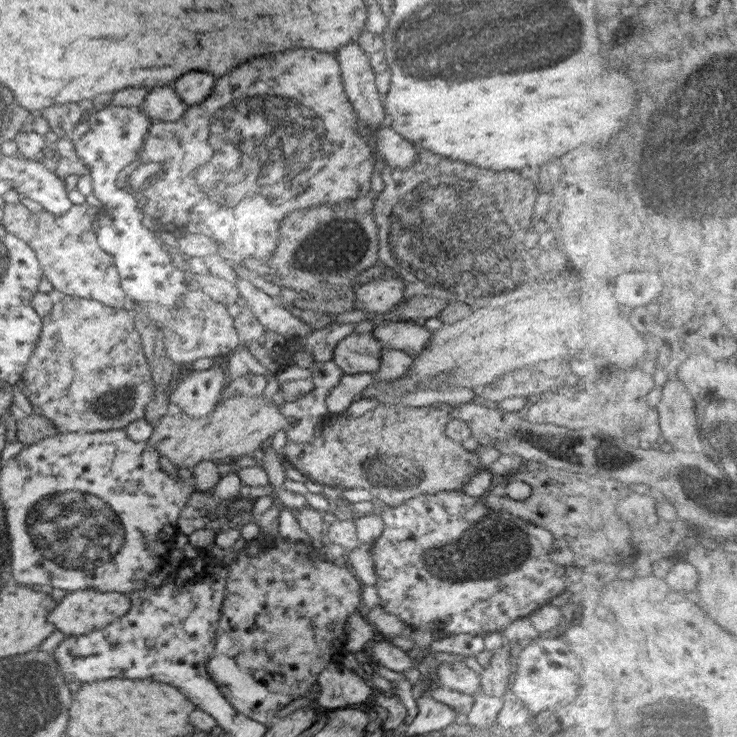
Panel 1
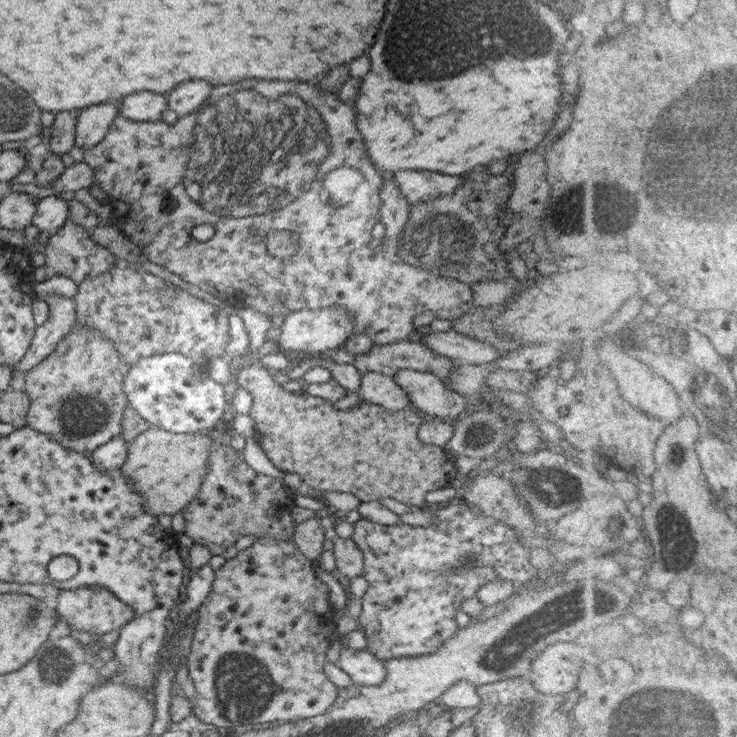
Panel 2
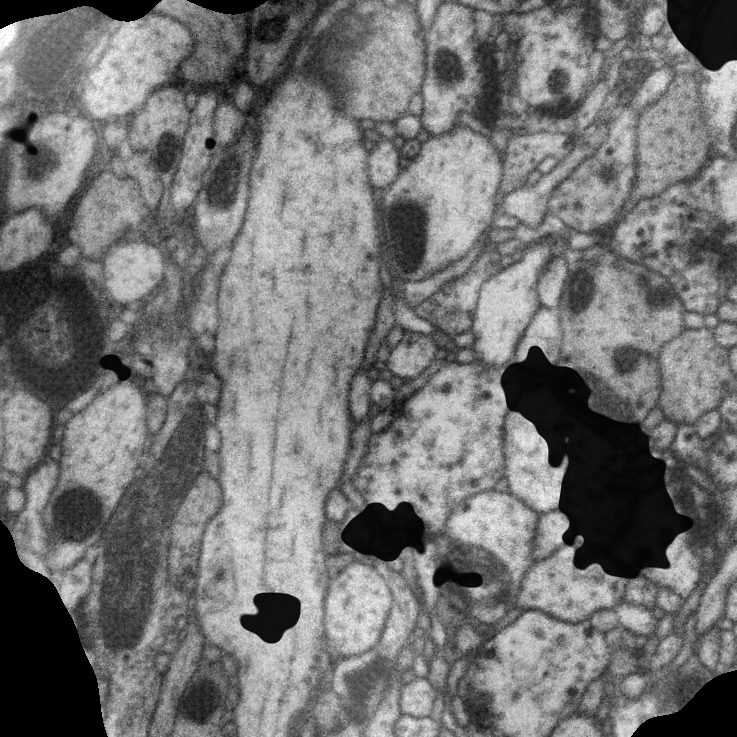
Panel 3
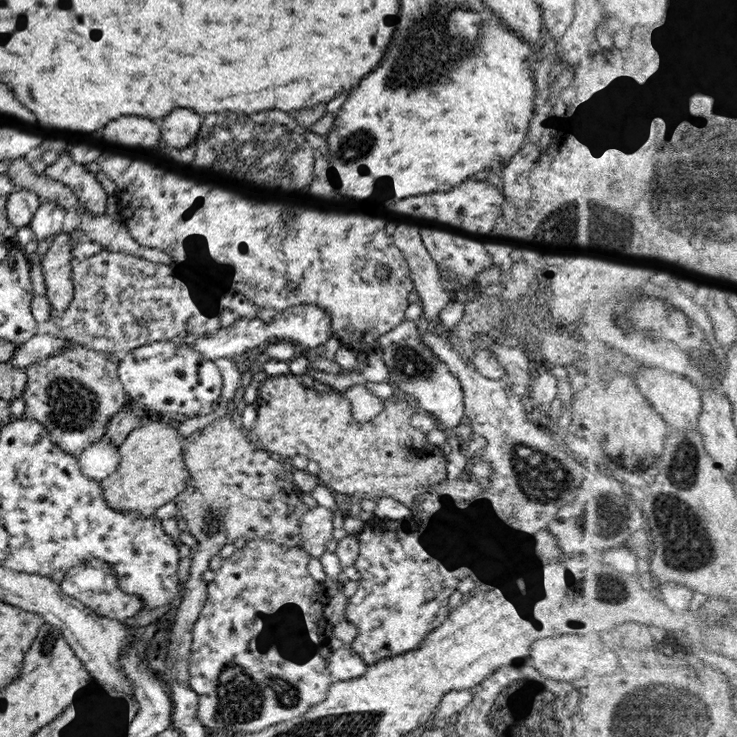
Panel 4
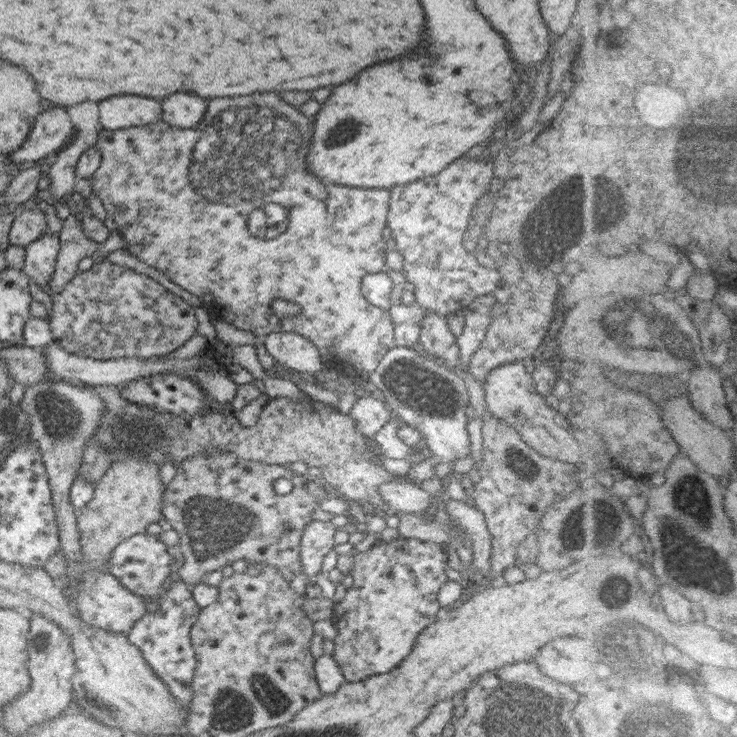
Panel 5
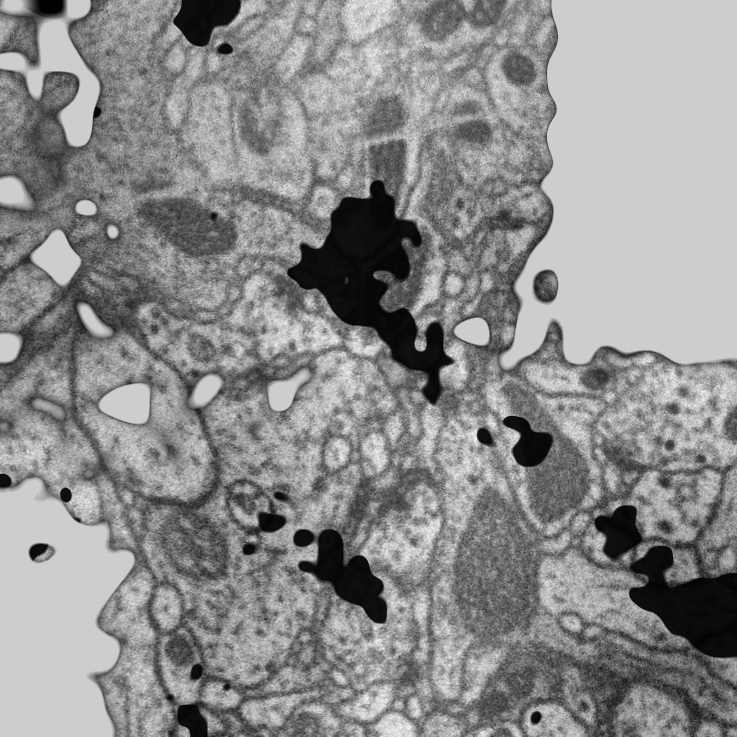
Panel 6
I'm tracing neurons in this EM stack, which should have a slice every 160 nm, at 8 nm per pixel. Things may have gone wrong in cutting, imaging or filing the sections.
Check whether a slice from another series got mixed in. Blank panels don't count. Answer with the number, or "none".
3

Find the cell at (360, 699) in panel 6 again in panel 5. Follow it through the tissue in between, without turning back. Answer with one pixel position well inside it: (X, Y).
(40, 257)

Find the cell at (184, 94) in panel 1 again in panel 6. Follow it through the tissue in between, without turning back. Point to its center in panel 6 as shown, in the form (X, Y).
(167, 612)

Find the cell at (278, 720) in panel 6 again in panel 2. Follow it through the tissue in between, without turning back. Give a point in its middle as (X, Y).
(92, 124)

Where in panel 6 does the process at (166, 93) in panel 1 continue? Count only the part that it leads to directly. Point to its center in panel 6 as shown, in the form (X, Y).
(181, 664)

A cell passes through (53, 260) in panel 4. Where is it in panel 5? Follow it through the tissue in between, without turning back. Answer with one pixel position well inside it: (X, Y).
(74, 246)

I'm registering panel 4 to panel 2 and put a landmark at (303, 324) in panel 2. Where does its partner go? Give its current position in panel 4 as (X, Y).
(308, 304)

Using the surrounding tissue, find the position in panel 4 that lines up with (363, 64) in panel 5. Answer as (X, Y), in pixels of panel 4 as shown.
(358, 83)

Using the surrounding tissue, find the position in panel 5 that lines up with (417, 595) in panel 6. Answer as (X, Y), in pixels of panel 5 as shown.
(137, 363)

